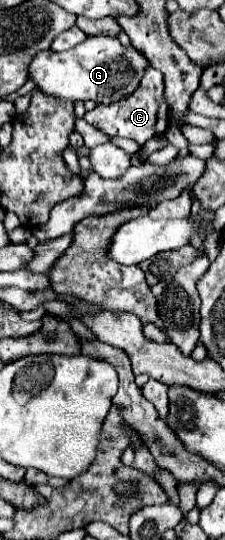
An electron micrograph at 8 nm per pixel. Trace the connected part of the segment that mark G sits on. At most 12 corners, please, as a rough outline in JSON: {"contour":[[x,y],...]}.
{"contour":[[116,37],[40,51],[28,79],[44,95],[118,103],[148,59]]}

